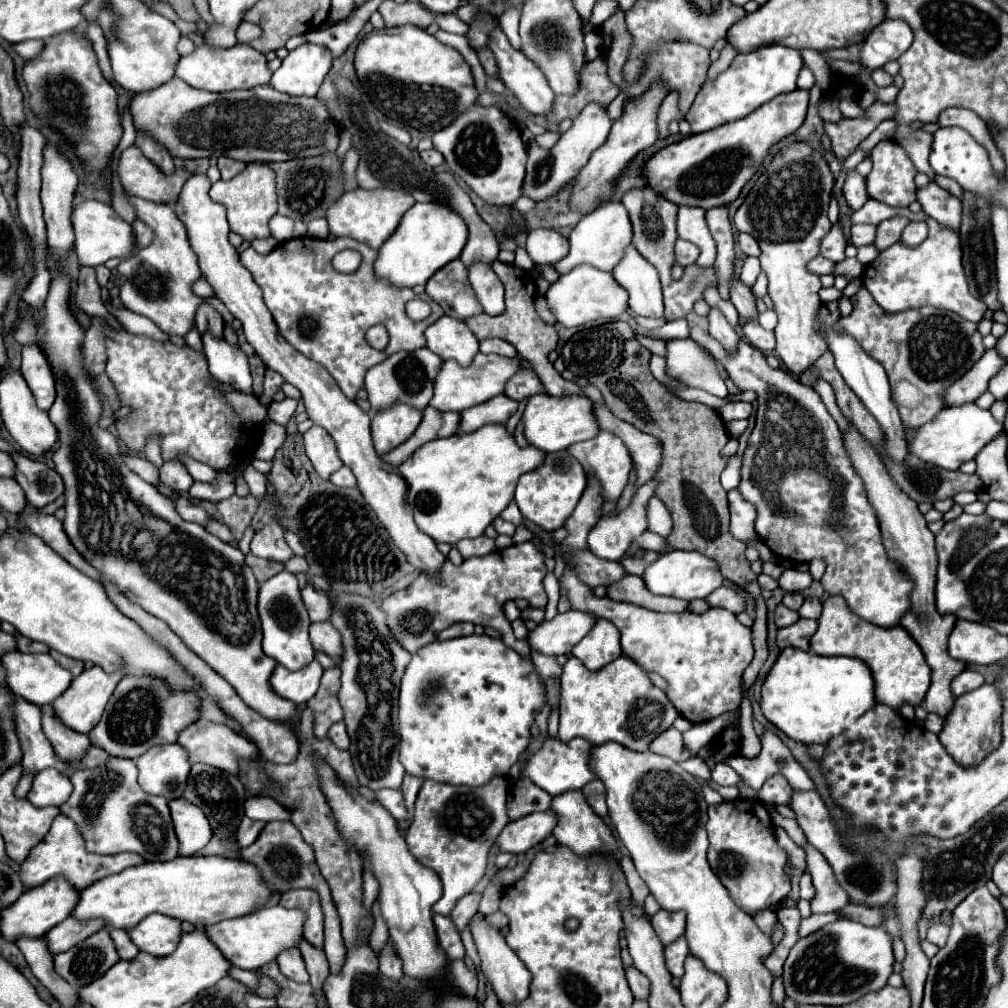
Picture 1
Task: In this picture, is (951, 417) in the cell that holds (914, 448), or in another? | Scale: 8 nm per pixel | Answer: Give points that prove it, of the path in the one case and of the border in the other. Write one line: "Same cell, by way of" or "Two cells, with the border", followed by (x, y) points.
Same cell, by way of (932, 431)

